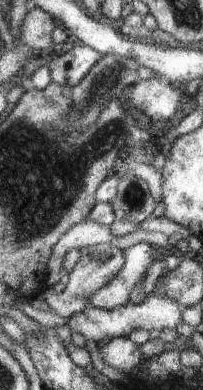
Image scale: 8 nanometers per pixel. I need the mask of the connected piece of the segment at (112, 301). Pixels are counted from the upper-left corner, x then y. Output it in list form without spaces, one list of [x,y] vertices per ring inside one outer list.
[[[142,242],[124,249],[126,264],[122,272],[113,282],[92,296],[92,307],[112,310],[130,303],[130,294],[140,282],[144,282],[154,262],[153,248],[150,245]]]

